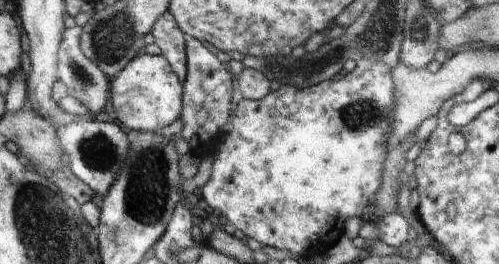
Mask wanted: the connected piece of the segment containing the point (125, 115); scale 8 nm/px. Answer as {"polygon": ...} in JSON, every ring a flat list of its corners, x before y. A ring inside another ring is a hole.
{"polygon":[[139,53,117,78,112,79,110,91,115,117,132,133,159,132,171,125,181,115,181,107,185,107,181,105,181,93,185,93,185,85,181,82,165,57]]}

